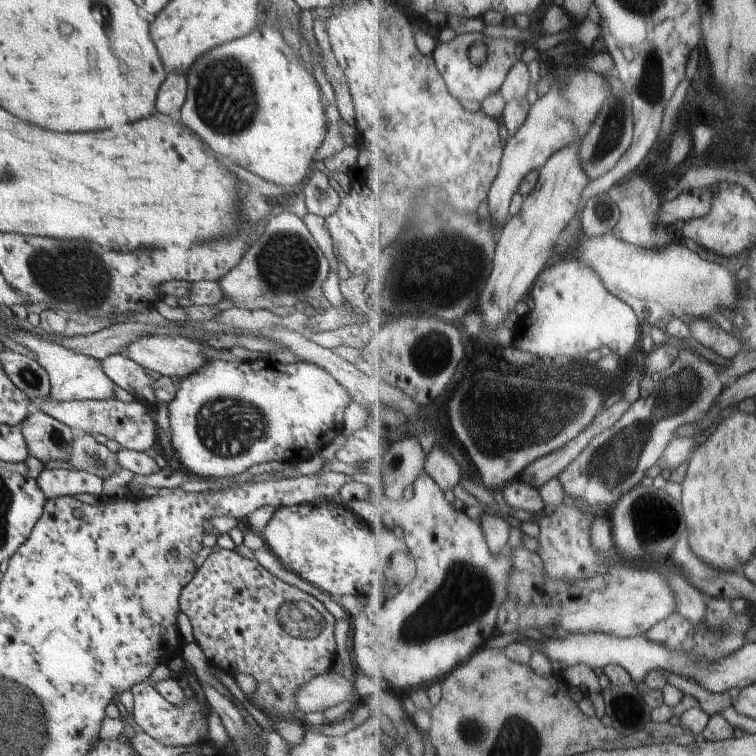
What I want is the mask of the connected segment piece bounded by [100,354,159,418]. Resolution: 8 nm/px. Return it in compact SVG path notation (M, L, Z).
M124 354L106 356L100 361L104 374L121 386L139 401L151 409L151 414L158 414L158 398L154 392L154 379L144 371L144 368L130 360Z

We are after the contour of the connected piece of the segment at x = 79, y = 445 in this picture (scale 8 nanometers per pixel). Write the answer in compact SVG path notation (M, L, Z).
M90 434L73 437L70 448L72 450L67 462L76 470L95 474L103 480L113 476L118 468L120 470L116 453L110 451L106 445L97 442Z

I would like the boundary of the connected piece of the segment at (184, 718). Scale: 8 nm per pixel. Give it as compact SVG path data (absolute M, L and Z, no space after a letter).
M147 680L135 684L131 688L134 697L134 707L131 716L138 724L139 728L148 736L167 747L187 747L192 751L199 751L198 747L206 742L208 734L207 711L202 711L202 707L196 701L195 696L186 698L182 706L170 704L152 684Z

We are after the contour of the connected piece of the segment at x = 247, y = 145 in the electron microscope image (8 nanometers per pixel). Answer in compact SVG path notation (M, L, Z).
M262 23L246 36L209 50L195 61L186 77L186 98L178 115L184 126L192 128L219 156L245 167L252 174L292 193L303 186L328 132L326 103L314 75L286 43L281 28Z

